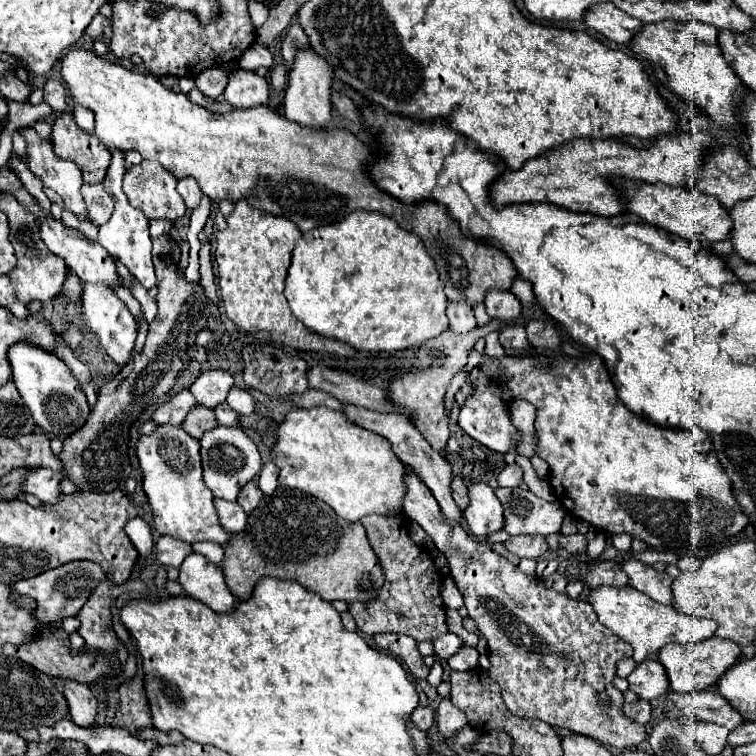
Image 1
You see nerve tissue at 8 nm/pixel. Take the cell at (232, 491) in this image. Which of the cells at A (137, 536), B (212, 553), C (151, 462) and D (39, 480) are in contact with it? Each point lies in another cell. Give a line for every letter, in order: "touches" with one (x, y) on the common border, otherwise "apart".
A: apart
B: apart
C: touches (202, 472)
D: apart

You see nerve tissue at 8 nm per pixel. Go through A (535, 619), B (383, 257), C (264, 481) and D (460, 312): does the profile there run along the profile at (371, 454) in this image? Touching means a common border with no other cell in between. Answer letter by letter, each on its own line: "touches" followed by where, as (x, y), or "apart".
A: touches (406, 491)
B: apart
C: touches (278, 470)
D: apart

